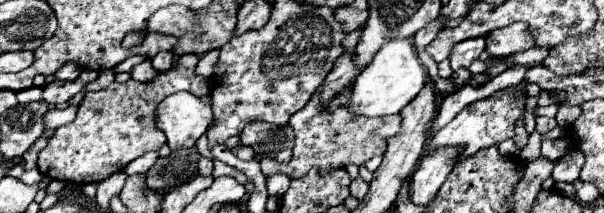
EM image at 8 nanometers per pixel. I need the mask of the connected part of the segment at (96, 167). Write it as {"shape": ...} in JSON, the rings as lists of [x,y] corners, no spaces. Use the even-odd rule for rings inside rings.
{"shape":[[[186,54],[178,58],[176,68],[160,72],[148,84],[136,80],[128,80],[124,84],[112,82],[106,90],[86,92],[76,120],[60,126],[48,146],[38,154],[38,170],[52,180],[62,180],[70,184],[96,184],[110,174],[124,170],[134,158],[150,150],[160,150],[160,146],[166,144],[166,136],[160,134],[154,122],[154,112],[158,104],[166,96],[180,90],[188,90],[194,96],[210,94],[210,82],[196,74],[196,64],[198,56]]]}

